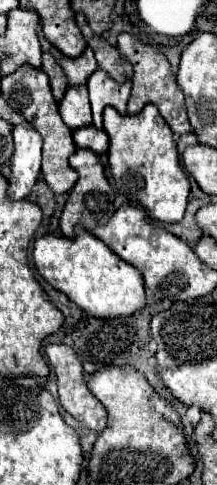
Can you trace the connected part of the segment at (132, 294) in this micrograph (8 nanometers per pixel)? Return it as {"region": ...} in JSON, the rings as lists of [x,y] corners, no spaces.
{"region":[[[80,227],[78,235],[72,239],[54,233],[38,237],[34,243],[34,263],[54,289],[66,293],[70,301],[94,317],[126,317],[146,305],[142,273],[114,255],[106,243],[84,227]]]}

